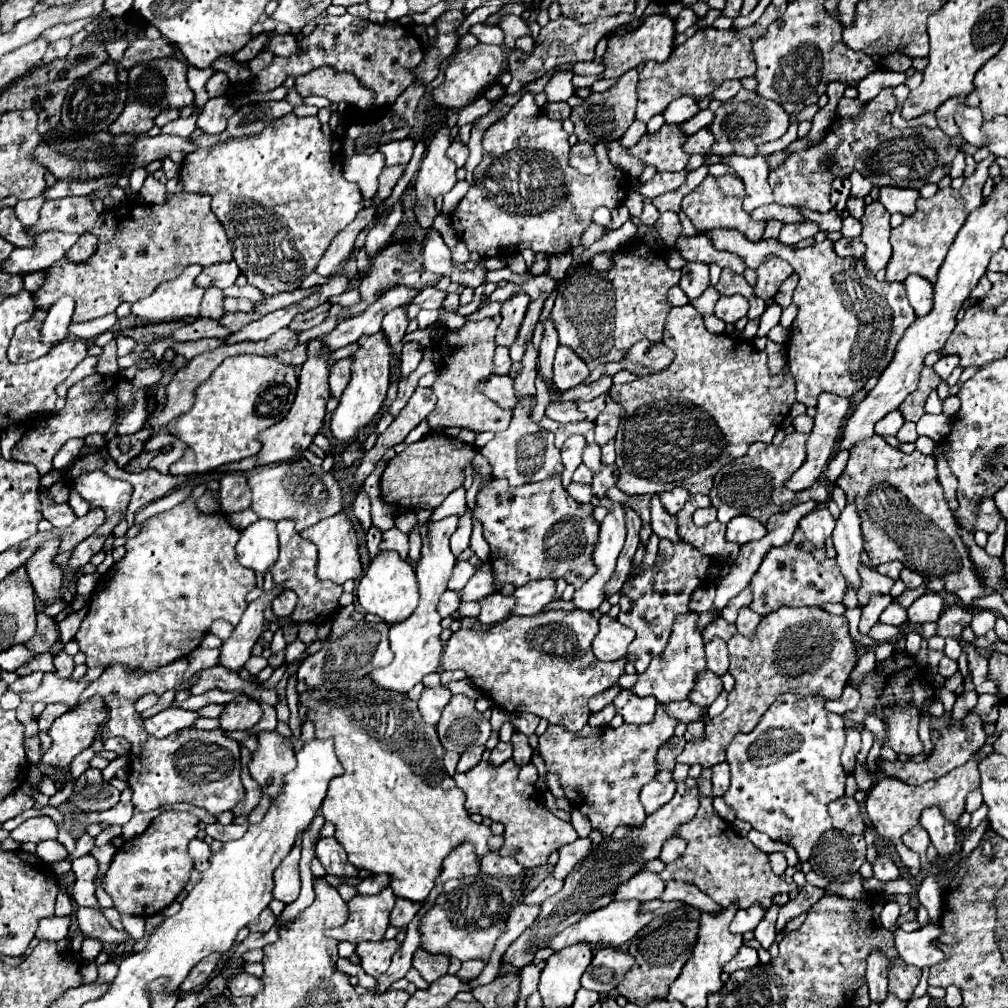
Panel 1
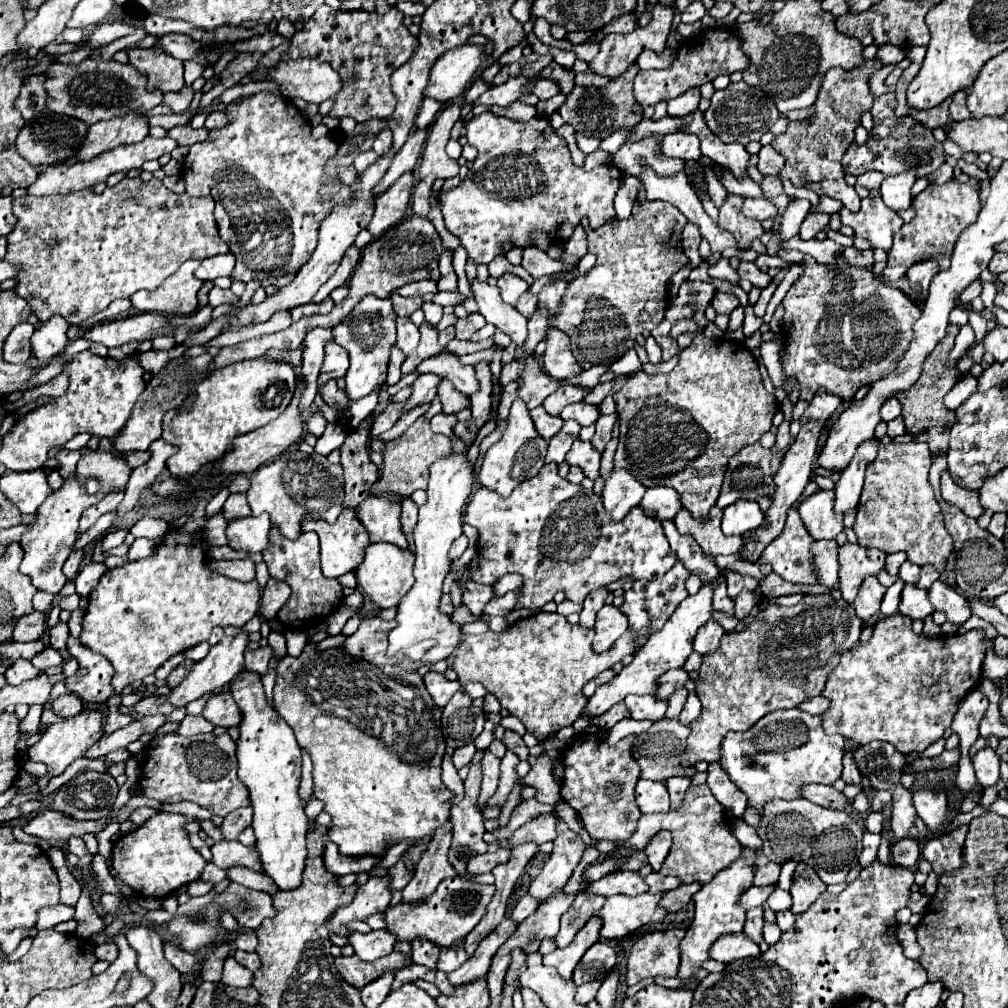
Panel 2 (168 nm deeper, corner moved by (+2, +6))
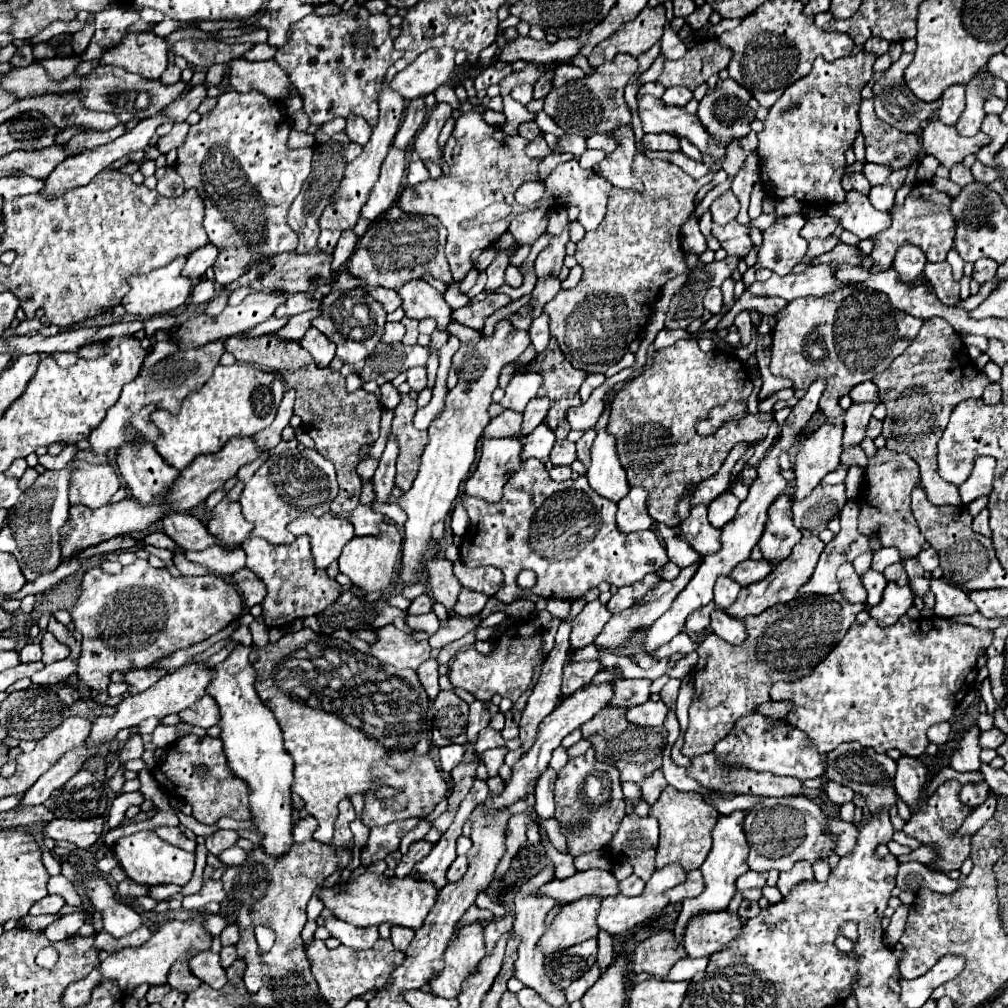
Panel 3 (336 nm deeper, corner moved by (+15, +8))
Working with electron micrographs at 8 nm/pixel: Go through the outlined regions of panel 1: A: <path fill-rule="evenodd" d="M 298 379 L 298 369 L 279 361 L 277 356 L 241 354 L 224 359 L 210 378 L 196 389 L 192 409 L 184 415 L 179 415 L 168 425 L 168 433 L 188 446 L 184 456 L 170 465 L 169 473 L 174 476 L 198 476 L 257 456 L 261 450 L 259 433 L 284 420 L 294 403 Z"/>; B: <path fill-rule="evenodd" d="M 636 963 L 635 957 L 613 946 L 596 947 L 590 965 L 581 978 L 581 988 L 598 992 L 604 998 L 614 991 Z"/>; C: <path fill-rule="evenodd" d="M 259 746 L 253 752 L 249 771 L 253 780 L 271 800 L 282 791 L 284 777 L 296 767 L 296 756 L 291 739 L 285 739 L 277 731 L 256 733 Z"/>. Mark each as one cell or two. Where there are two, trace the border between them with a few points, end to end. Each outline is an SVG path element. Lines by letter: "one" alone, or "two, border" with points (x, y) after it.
A: one
B: one
C: one

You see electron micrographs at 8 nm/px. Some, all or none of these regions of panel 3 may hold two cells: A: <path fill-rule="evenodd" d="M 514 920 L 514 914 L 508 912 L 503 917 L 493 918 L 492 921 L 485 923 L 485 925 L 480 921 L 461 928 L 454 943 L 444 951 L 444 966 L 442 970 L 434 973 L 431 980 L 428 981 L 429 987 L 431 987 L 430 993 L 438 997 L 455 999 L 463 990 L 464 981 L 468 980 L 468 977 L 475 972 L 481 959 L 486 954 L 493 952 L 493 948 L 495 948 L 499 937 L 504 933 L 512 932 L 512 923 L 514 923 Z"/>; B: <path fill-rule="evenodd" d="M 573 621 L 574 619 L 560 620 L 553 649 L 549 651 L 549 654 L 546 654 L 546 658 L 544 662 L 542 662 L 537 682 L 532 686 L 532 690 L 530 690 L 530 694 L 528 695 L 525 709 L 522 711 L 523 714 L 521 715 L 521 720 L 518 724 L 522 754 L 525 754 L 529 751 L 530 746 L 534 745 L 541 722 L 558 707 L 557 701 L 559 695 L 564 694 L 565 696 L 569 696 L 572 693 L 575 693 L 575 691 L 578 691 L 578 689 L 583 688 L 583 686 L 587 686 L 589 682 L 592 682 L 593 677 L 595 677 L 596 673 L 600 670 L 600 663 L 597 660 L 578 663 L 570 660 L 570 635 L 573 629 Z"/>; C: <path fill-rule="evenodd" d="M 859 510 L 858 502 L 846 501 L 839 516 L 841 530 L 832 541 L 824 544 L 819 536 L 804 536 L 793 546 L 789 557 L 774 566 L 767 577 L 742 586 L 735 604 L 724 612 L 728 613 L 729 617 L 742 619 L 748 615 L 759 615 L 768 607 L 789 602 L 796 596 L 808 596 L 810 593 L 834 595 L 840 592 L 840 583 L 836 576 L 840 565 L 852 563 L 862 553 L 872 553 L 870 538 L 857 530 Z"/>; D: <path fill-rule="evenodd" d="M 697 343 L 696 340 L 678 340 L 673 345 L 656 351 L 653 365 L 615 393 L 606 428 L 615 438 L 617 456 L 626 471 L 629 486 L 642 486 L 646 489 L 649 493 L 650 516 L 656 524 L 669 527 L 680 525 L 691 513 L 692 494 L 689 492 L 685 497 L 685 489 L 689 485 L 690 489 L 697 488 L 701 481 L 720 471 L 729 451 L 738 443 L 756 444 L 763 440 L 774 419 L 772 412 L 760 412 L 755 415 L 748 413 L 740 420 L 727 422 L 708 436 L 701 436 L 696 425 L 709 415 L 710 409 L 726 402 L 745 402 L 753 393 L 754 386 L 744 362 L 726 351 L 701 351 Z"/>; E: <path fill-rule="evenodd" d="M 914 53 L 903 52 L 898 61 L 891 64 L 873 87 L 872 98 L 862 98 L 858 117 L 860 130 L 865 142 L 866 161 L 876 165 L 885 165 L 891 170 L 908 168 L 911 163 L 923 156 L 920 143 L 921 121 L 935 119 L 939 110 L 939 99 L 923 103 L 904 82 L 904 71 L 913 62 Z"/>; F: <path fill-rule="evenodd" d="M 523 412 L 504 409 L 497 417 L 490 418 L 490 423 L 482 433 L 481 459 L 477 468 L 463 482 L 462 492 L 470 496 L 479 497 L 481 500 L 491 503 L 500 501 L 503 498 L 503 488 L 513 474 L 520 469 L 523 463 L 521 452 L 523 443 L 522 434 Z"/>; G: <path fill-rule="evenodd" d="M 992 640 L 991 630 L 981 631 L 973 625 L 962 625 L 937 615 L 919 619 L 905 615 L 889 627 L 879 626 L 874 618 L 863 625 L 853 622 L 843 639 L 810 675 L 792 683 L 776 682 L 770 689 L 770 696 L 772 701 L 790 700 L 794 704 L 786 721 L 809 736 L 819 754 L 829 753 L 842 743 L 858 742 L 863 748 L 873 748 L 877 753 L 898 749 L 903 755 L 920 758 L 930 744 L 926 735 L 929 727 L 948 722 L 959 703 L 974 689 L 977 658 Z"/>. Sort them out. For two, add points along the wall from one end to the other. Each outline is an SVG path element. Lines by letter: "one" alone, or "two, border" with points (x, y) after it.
A: two, border (484, 925), (483, 943), (486, 953)
B: two, border (570, 660), (563, 667), (561, 674), (560, 690), (562, 693)
C: two, border (825, 544), (812, 575), (797, 590), (798, 595)
D: one
E: two, border (872, 98), (874, 112), (886, 123), (903, 132), (918, 133)
F: two, border (483, 438), (504, 436), (520, 438)
G: one

